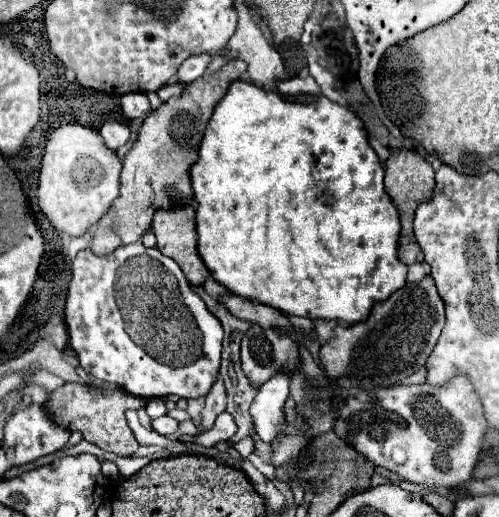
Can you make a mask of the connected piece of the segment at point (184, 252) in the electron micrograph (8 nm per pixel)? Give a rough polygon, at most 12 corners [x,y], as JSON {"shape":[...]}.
{"shape":[[190,204],[156,208],[156,248],[174,258],[188,282],[202,286],[208,268],[196,250]]}

